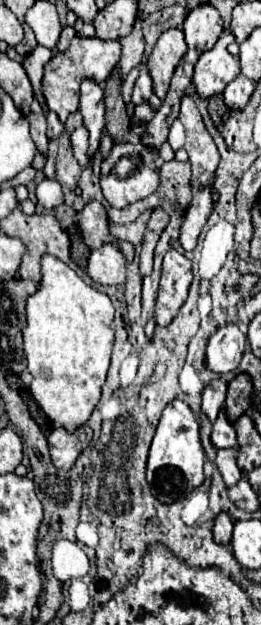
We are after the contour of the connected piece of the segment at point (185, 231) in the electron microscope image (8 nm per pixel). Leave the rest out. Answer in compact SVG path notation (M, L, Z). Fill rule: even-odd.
M185 95L183 101L181 101L181 113L179 113L179 121L185 125L185 131L187 131L187 143L185 143L185 151L189 153L189 161L193 165L193 179L191 179L191 189L193 189L193 199L191 199L191 205L185 213L185 221L181 225L181 237L179 237L179 243L185 251L193 251L195 245L197 245L197 239L199 239L199 233L201 229L205 227L209 215L213 213L213 207L215 207L215 201L213 201L213 179L215 179L215 171L221 163L221 155L219 155L219 149L213 141L213 137L209 135L209 131L205 129L205 123L201 119L201 113L195 105L195 101Z

